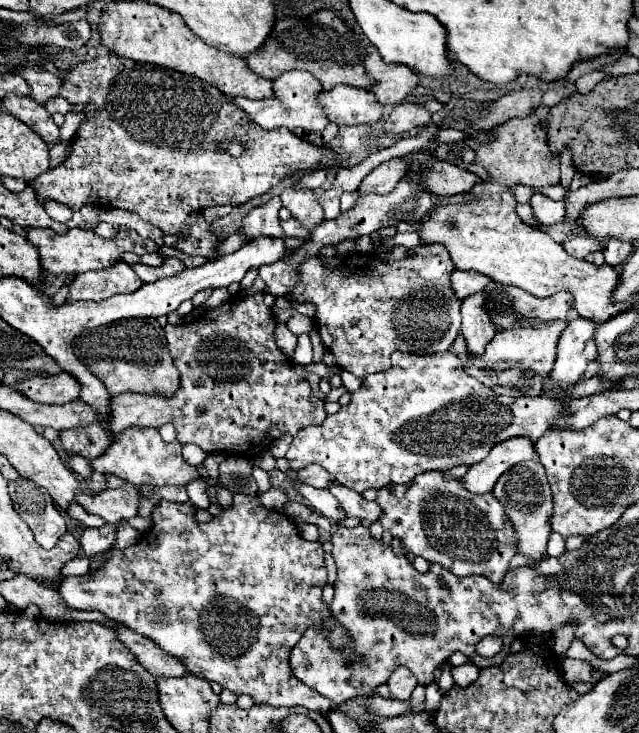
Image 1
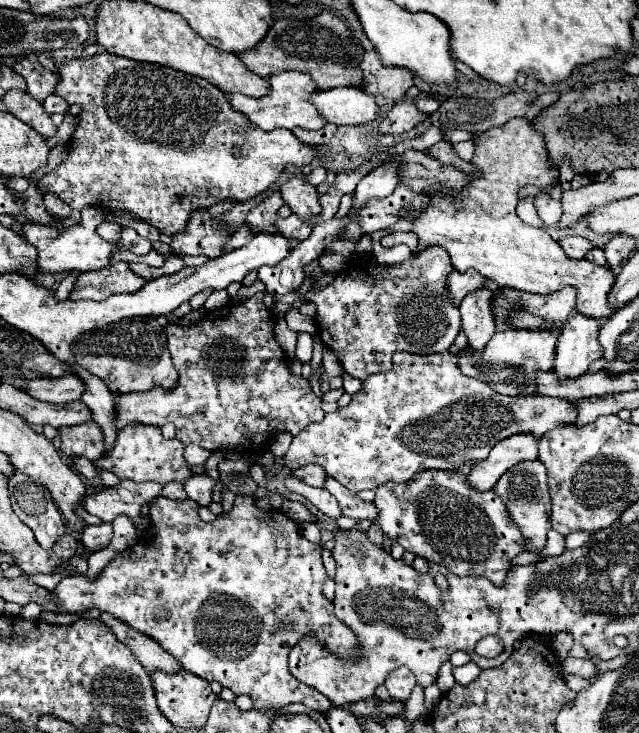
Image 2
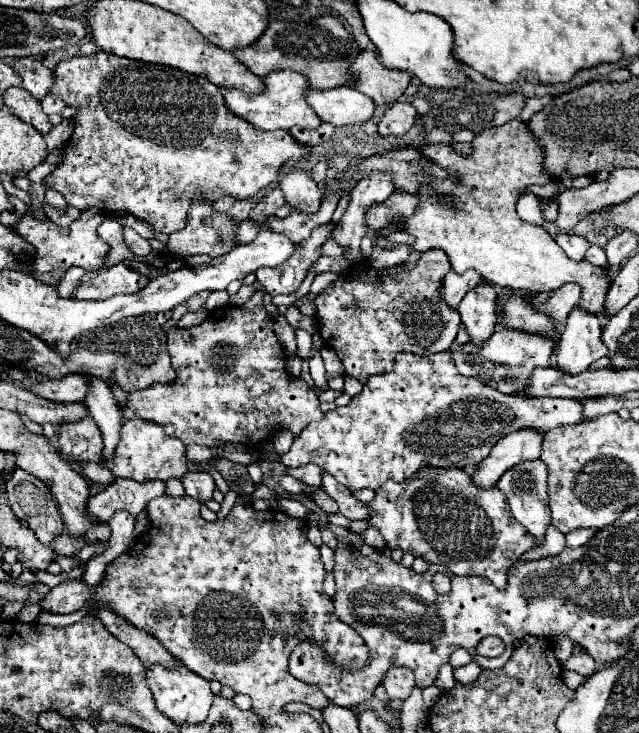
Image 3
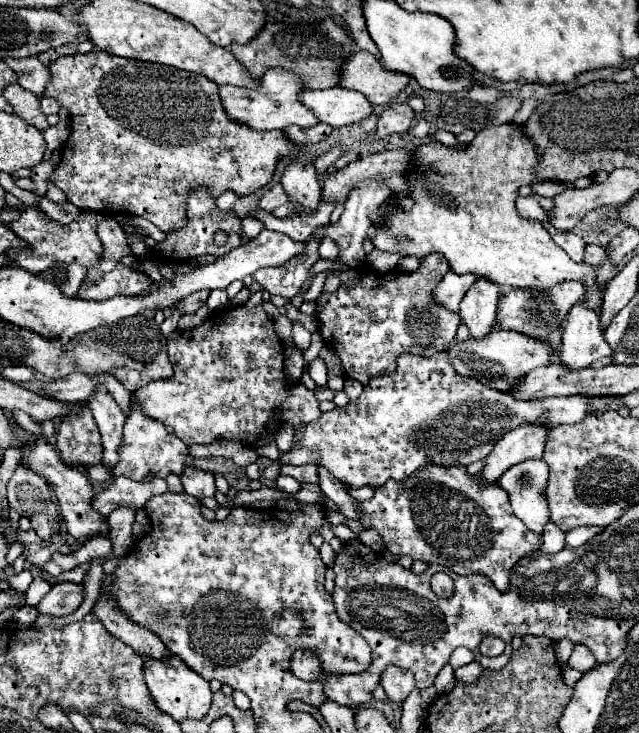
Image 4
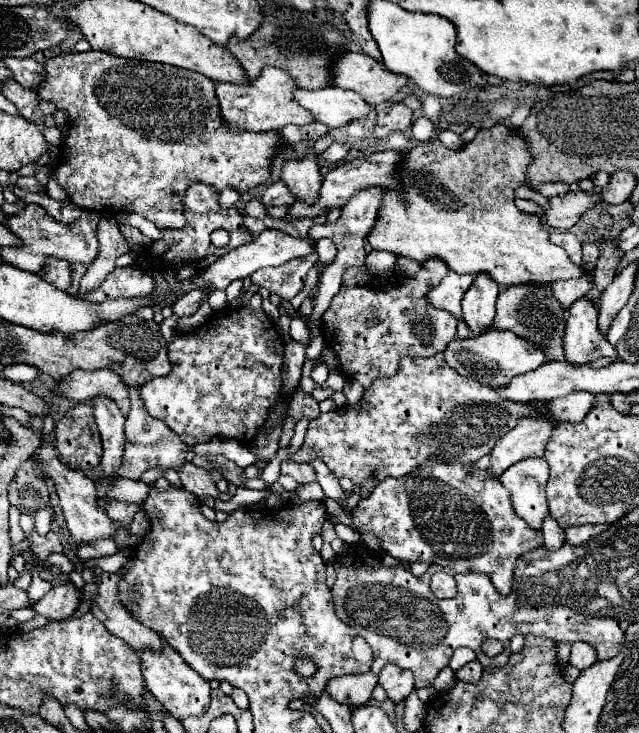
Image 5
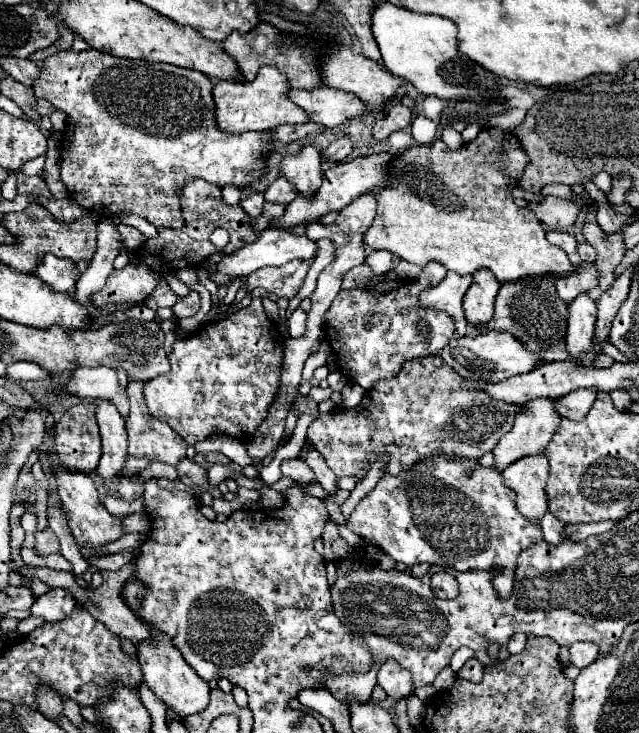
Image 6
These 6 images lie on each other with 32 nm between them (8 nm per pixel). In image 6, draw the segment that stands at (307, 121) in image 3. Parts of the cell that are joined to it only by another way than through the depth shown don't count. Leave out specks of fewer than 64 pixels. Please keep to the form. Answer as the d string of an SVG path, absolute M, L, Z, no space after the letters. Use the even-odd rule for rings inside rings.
M272 66L260 68L254 82L218 82L214 88L218 128L224 132L240 134L248 130L274 130L282 124L306 124L310 116L288 98L290 88L292 86L288 84L288 78Z

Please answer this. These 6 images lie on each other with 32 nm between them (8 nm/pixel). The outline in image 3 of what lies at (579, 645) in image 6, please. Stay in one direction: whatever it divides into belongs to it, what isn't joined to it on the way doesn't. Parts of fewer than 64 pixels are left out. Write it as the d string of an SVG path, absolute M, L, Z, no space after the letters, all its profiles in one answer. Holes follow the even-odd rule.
M588 652L578 654L578 656L570 656L570 658L562 664L562 668L564 668L564 670L578 672L578 674L584 676L584 678L592 676L594 672L598 672L598 664L594 662L594 658L592 658Z

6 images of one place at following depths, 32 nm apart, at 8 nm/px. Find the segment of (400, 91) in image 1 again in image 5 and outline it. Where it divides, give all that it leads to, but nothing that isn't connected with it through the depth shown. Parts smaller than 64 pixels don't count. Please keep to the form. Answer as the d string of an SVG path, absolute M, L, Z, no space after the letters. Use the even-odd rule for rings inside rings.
M346 52L332 66L332 84L344 90L360 92L370 106L390 102L408 82L406 76L388 72L364 52Z

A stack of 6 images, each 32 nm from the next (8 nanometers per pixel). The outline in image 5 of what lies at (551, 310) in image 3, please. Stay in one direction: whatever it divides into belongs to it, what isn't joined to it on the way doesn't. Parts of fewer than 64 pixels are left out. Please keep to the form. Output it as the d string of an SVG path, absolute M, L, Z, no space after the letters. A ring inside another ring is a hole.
M588 276L566 280L566 282L556 282L556 284L552 284L552 296L560 302L562 310L568 310L578 298L586 296L592 286L594 286L594 282Z

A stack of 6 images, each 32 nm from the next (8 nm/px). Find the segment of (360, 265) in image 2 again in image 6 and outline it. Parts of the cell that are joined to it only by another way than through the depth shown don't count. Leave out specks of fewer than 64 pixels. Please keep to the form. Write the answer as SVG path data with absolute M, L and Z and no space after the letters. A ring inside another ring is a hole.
M426 264L418 278L406 280L400 288L384 294L372 294L366 288L340 290L326 312L326 340L332 346L340 372L370 390L378 380L388 380L400 372L404 360L432 356L448 344L456 328L446 312L420 308L418 296L424 288L438 284L446 276L442 264Z

